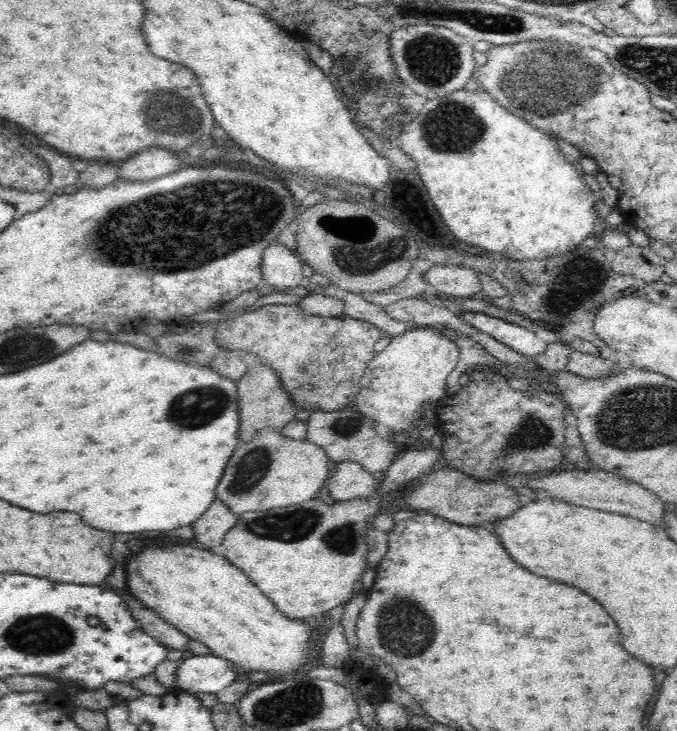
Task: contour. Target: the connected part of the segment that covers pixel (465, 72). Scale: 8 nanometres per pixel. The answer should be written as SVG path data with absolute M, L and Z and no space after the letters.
M420 24L394 29L388 49L400 83L427 100L448 97L456 90L463 90L468 80L475 78L478 68L473 57L473 42L442 26Z

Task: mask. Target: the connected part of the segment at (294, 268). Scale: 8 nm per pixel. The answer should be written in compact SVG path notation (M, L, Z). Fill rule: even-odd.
M276 242L269 244L262 256L262 278L266 284L288 289L299 286L304 270L303 259L295 250Z

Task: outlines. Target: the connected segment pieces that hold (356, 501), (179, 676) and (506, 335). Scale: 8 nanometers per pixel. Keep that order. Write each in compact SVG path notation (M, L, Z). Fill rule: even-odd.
M429 445L406 451L383 471L382 484L378 484L376 490L367 497L354 497L347 501L335 500L334 504L326 504L324 500L314 497L296 506L245 512L240 515L237 525L226 533L223 543L214 547L212 551L218 556L227 558L244 575L249 576L251 582L288 617L308 621L308 618L330 612L352 600L350 595L354 592L356 582L361 582L361 576L366 572L366 568L372 566L366 561L370 552L368 528L371 526L372 518L380 510L382 496L386 492L418 481L429 469L439 465L440 454L440 449L434 449Z
M212 654L180 660L173 674L174 691L217 694L234 679L240 679L236 666Z
M462 312L459 315L484 334L490 334L496 340L526 356L535 357L546 350L547 343L538 338L536 332L532 330L526 330L522 326L484 313Z

